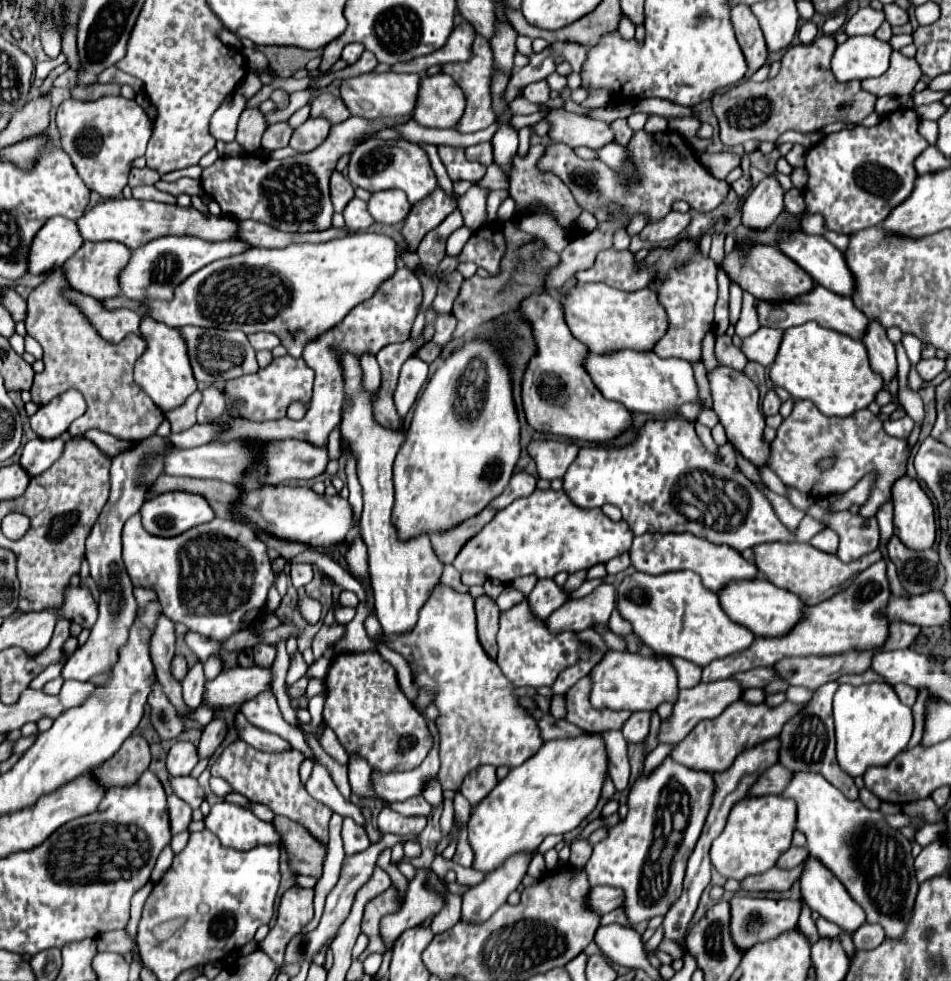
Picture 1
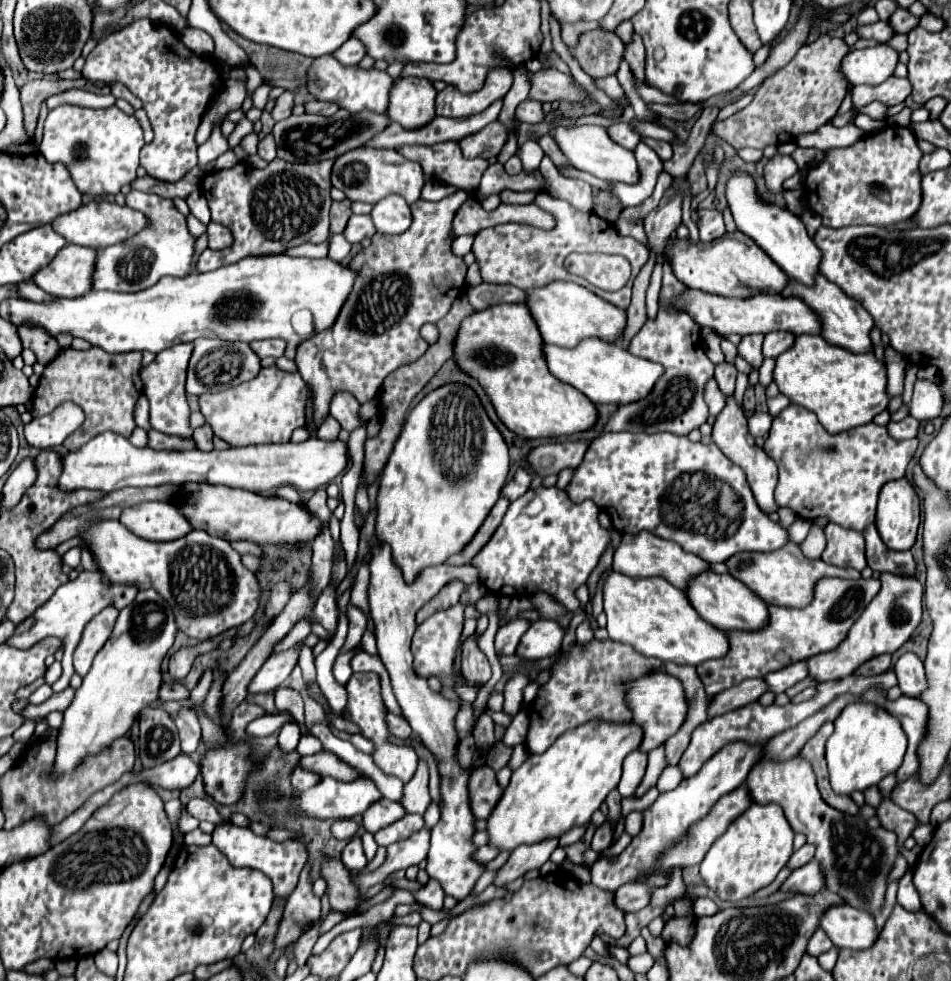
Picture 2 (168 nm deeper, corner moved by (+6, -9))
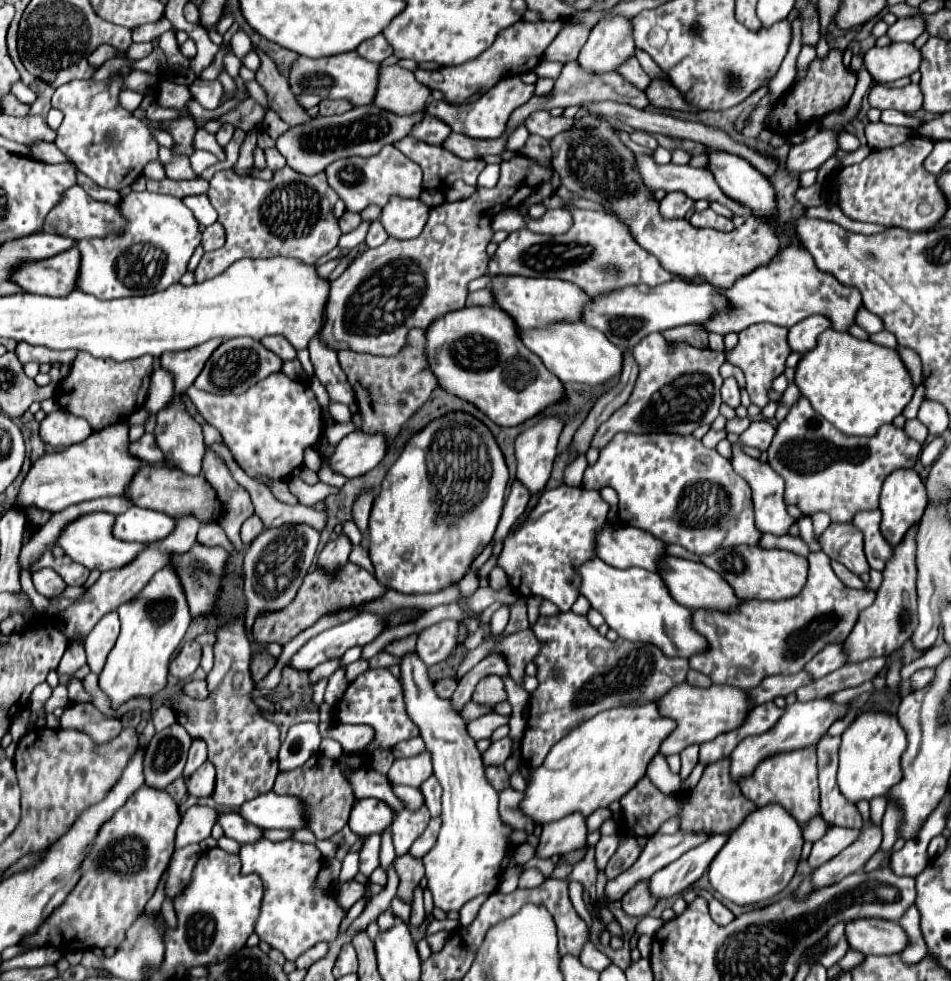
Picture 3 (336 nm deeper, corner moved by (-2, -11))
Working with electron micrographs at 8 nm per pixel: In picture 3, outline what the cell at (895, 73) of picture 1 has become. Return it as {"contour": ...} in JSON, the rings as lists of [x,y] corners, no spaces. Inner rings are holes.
{"contour":[[[877,84],[869,92],[869,104],[879,110],[893,108],[903,114],[915,114],[923,108],[923,94],[917,84],[909,84],[905,88],[885,88]]]}

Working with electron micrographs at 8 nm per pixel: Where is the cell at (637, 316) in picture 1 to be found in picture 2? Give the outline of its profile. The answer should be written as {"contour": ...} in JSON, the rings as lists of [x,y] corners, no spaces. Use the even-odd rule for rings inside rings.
{"contour":[[[551,282],[543,288],[529,290],[531,296],[527,296],[527,306],[539,324],[543,340],[547,344],[563,346],[563,348],[575,348],[579,340],[585,340],[587,336],[607,340],[607,342],[619,342],[625,326],[627,326],[627,312],[621,308],[615,308],[613,304],[607,304],[607,300],[591,294],[587,288],[575,284],[575,282]]]}

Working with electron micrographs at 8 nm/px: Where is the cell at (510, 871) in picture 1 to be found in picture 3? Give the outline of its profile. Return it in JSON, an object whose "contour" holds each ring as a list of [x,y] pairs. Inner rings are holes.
{"contour":[[[569,814],[559,822],[549,822],[547,826],[543,826],[537,856],[551,858],[557,854],[577,850],[585,846],[585,836],[587,836],[587,824],[585,818],[579,818],[579,814]]]}

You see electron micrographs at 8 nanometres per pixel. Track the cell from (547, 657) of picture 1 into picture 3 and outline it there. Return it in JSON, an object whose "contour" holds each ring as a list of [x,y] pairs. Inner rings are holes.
{"contour":[[[487,712],[475,720],[465,720],[467,722],[467,734],[471,734],[471,738],[481,740],[481,738],[489,738],[499,726],[507,724],[509,718],[499,716],[497,712]]]}

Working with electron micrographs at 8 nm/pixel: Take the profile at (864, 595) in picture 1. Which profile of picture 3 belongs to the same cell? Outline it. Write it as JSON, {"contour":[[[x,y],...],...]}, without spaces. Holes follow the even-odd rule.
{"contour":[[[823,552],[809,554],[809,580],[803,590],[795,598],[785,598],[779,602],[741,602],[735,610],[719,612],[719,610],[695,610],[691,626],[707,638],[707,650],[701,654],[693,654],[689,658],[689,666],[701,674],[707,674],[713,684],[731,684],[743,690],[751,690],[759,686],[759,682],[773,674],[795,674],[805,668],[805,664],[827,644],[845,642],[849,632],[853,630],[857,616],[863,608],[867,608],[875,600],[875,592],[853,590],[843,586],[843,582],[831,570],[829,558]]]}

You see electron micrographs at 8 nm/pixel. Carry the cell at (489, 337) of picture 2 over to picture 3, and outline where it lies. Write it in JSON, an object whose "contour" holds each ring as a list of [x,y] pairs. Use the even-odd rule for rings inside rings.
{"contour":[[[471,306],[437,318],[425,330],[427,364],[437,384],[487,414],[499,426],[517,426],[563,396],[563,384],[519,342],[513,318],[497,306]]]}

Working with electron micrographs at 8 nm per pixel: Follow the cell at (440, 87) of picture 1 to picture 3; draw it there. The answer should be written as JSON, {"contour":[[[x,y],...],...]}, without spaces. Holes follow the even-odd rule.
{"contour":[[[401,66],[379,68],[379,92],[375,94],[375,106],[393,114],[413,114],[425,108],[431,90],[419,84],[411,70]]]}

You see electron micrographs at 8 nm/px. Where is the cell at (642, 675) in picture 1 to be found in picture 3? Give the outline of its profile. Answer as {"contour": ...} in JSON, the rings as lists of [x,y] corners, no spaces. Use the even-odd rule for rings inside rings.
{"contour":[[[683,682],[681,686],[675,686],[657,702],[659,702],[659,712],[677,722],[675,734],[671,734],[671,738],[667,738],[661,744],[663,756],[681,754],[681,750],[685,750],[691,744],[703,744],[707,740],[717,738],[721,732],[731,732],[733,728],[739,728],[747,720],[747,714],[753,708],[751,702],[747,702],[747,692],[735,690],[735,686],[711,684],[709,688],[697,688],[687,682]]]}

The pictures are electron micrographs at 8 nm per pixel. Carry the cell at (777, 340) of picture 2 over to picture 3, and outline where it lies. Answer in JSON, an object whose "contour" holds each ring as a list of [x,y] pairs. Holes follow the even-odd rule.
{"contour":[[[811,316],[789,330],[789,346],[793,352],[805,354],[817,346],[817,338],[823,330],[831,328],[831,320],[823,316]]]}

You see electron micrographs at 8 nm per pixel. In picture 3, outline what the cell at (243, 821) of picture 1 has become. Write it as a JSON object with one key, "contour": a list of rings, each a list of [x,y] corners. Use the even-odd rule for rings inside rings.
{"contour":[[[263,838],[255,844],[243,844],[239,856],[243,864],[241,872],[259,874],[265,886],[261,914],[255,922],[255,932],[263,942],[295,962],[315,944],[333,942],[339,936],[339,926],[347,912],[337,904],[331,892],[315,888],[317,874],[323,866],[323,856],[315,844],[297,840],[271,842]]]}

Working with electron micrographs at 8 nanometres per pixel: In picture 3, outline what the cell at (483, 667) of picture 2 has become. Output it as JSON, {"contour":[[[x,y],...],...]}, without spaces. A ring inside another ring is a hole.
{"contour":[[[499,676],[483,678],[473,692],[473,702],[485,704],[489,708],[495,708],[499,702],[505,702],[505,700],[507,700],[507,692],[505,692]]]}

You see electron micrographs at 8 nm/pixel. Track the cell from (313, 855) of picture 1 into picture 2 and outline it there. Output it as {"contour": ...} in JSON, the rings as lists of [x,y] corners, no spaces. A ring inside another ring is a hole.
{"contour":[[[323,856],[321,862],[321,878],[327,882],[327,898],[333,910],[353,910],[359,900],[357,900],[357,888],[351,884],[349,878],[349,870],[343,866],[343,862],[339,858],[333,856]]]}

